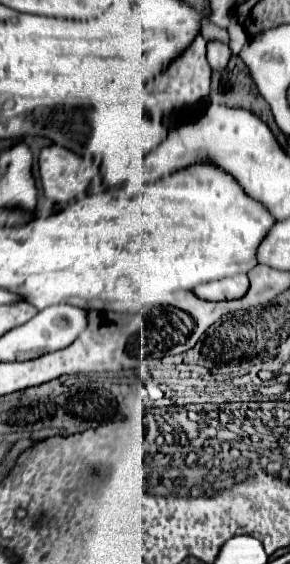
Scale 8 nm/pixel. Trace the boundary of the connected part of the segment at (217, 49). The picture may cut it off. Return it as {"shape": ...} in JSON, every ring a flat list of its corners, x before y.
{"shape":[[208,43,208,63,212,67,212,71,216,73,224,73,228,67,232,53,228,49,228,45,222,43]]}

